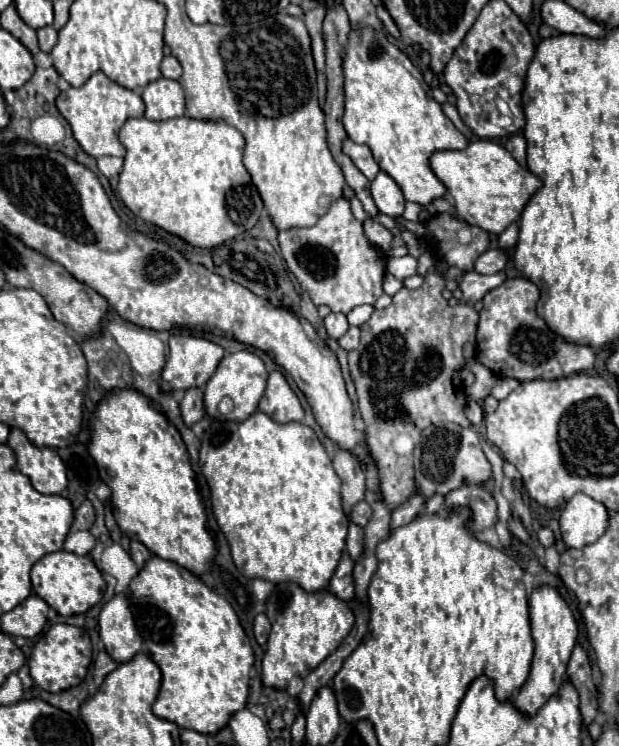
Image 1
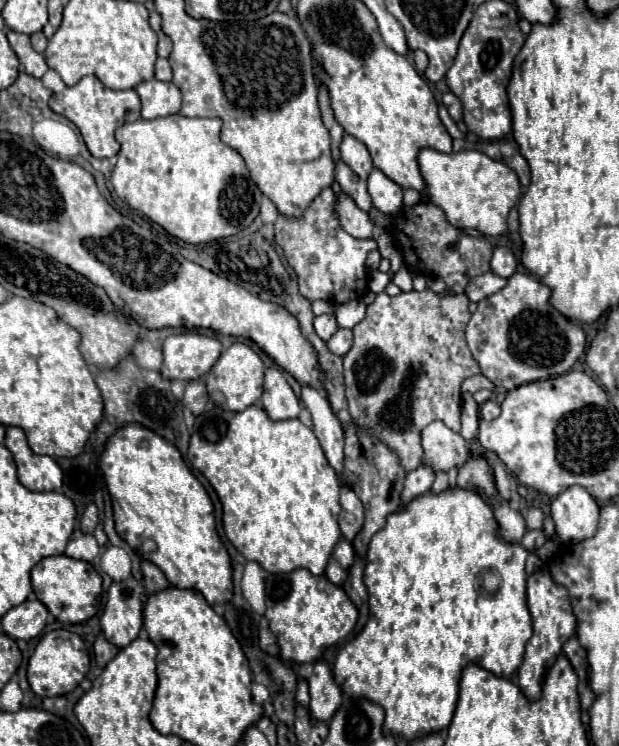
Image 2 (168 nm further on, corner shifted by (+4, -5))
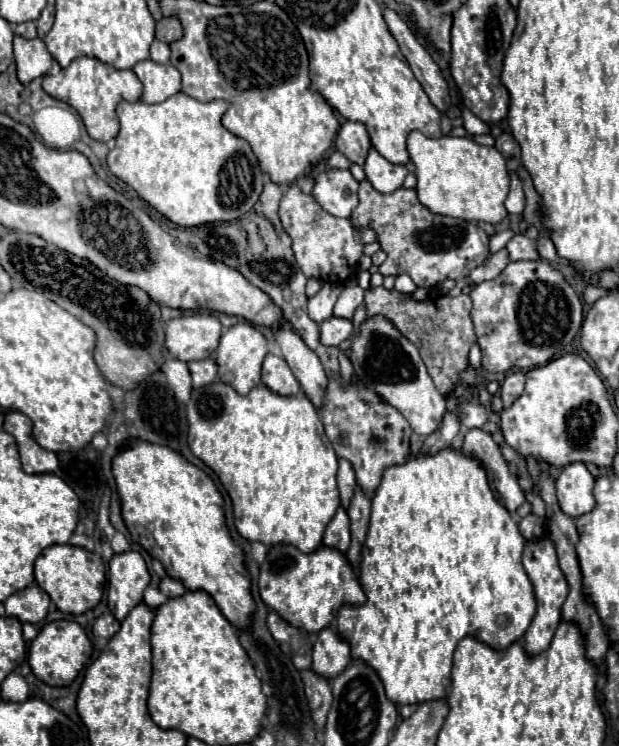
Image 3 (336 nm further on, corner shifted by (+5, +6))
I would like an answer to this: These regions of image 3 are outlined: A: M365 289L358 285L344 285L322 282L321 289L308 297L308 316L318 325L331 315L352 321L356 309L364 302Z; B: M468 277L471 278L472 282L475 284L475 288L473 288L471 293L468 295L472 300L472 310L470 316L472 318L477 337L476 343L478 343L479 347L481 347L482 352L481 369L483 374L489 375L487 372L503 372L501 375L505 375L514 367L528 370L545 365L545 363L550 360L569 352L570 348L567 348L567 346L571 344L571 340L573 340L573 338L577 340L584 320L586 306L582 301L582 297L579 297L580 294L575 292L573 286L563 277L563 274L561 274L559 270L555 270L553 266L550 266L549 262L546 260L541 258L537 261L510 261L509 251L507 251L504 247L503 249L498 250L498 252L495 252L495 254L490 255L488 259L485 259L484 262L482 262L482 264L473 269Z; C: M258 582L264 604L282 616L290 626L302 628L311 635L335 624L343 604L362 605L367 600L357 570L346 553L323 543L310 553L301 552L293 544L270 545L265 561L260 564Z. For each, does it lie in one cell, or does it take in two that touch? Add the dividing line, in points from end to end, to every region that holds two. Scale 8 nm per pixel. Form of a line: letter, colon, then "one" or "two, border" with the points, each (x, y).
A: two, border (345, 286), (336, 297), (332, 310), (333, 314)
B: two, border (509, 260), (495, 277), (480, 281), (475, 285)
C: one

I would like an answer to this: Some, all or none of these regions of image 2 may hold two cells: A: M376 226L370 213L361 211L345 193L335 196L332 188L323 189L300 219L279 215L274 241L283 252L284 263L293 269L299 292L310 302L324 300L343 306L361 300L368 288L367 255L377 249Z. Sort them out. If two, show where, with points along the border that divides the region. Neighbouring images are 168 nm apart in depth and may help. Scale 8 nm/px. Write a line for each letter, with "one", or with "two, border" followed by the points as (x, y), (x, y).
A: two, border (336, 197), (335, 208), (341, 226), (356, 238), (374, 238)

